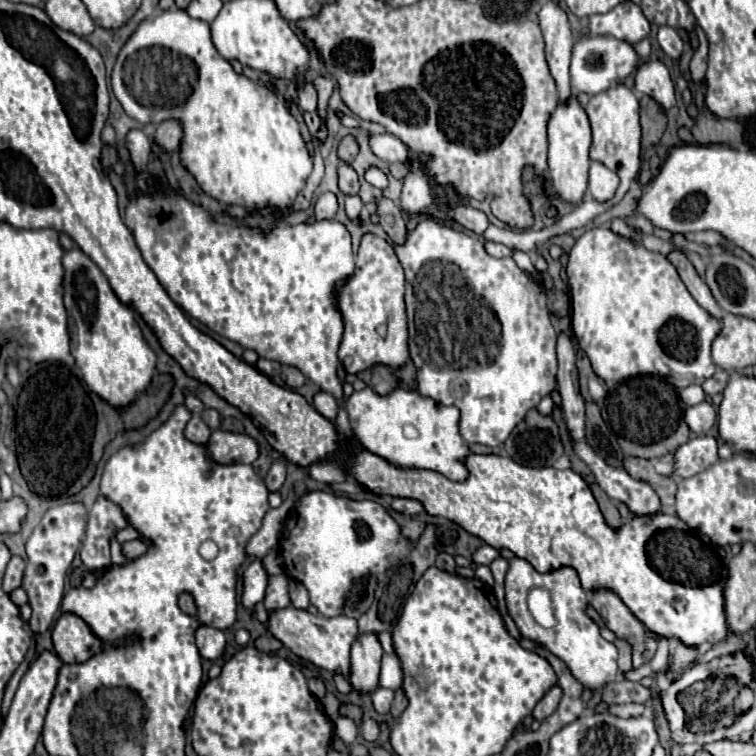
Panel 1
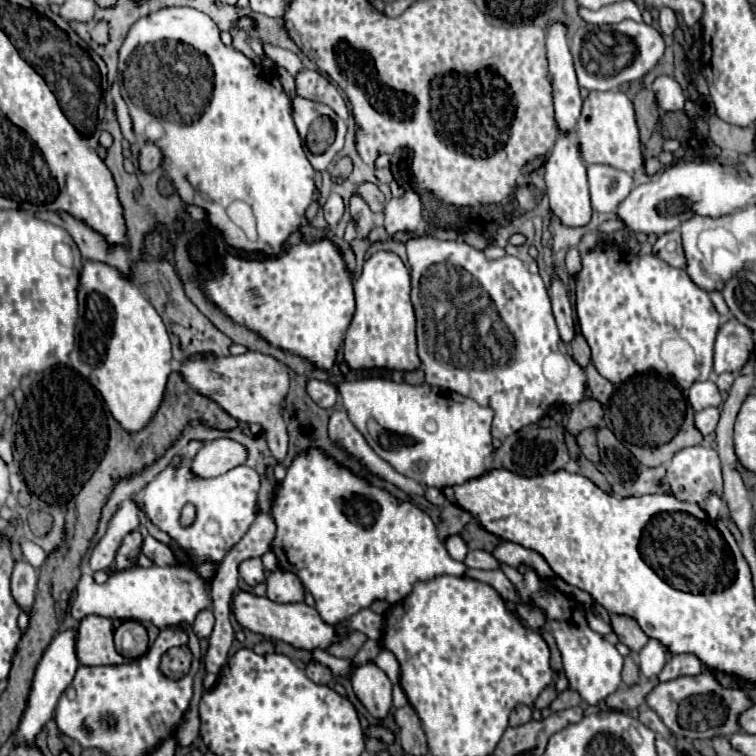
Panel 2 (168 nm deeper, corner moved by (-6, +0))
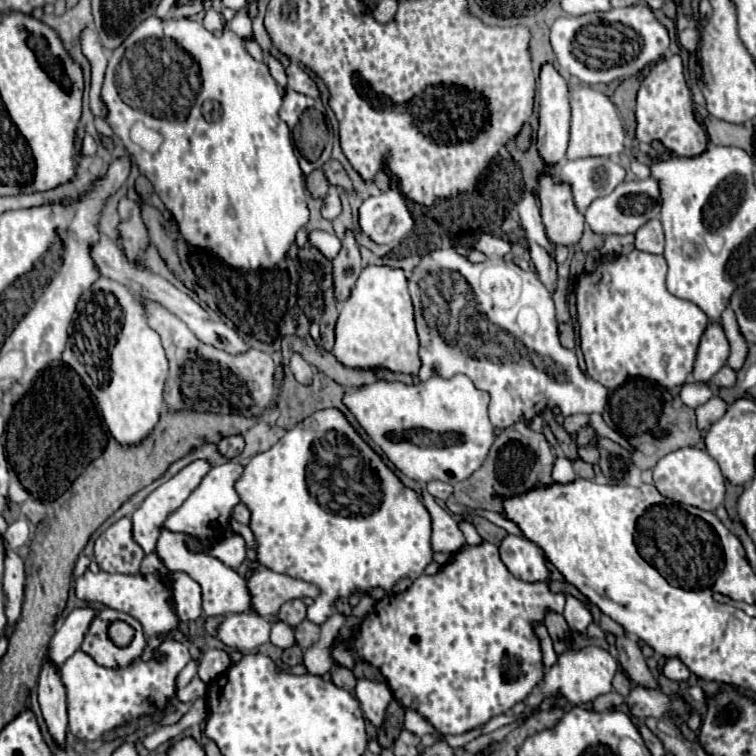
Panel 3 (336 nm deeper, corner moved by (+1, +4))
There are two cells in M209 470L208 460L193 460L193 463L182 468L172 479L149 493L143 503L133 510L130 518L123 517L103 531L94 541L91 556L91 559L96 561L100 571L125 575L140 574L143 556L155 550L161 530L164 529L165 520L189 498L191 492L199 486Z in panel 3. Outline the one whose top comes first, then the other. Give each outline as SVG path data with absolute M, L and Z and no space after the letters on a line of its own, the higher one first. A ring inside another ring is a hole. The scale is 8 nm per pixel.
M193 460L193 463L182 468L172 479L169 479L169 481L149 493L143 503L139 504L137 509L133 510L133 514L130 517L132 521L133 540L143 549L145 554L155 550L156 543L160 537L161 530L164 529L164 523L167 517L177 511L178 507L189 498L191 492L199 486L199 483L201 483L201 480L203 480L203 477L205 477L209 470L208 460Z
M123 517L95 539L91 559L96 561L100 571L138 575L144 555L133 540L131 518Z

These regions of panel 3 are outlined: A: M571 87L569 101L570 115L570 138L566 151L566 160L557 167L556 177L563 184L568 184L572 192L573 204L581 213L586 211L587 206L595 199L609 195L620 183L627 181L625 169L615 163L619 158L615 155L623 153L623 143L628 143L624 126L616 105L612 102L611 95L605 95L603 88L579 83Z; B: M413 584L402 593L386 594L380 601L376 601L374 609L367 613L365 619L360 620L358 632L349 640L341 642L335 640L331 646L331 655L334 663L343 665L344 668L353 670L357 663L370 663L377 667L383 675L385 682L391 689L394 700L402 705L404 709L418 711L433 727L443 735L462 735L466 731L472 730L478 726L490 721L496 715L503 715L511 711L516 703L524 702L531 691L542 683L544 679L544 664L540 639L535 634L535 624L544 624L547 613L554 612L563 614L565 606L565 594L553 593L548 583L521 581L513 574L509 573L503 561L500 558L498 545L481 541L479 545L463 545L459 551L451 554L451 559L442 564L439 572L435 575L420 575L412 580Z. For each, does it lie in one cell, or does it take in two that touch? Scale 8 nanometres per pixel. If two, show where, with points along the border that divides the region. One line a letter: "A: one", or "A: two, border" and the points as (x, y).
A: two, border (614, 158), (609, 156), (587, 156), (566, 160)
B: one

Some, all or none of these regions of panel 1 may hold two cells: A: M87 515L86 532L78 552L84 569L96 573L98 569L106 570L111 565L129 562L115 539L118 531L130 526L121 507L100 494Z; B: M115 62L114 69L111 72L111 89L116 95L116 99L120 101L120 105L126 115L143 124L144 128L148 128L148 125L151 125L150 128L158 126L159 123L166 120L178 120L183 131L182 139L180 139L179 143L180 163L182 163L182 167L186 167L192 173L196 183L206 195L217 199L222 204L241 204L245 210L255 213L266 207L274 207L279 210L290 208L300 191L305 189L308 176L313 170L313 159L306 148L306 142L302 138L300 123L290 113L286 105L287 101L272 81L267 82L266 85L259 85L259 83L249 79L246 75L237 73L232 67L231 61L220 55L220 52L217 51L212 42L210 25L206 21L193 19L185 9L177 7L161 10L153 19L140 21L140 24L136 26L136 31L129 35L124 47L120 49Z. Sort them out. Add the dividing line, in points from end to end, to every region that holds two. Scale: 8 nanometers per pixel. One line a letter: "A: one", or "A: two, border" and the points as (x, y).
A: two, border (114, 538), (110, 540), (111, 564)
B: one

